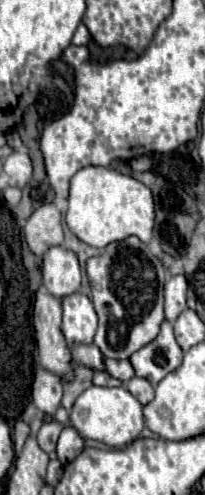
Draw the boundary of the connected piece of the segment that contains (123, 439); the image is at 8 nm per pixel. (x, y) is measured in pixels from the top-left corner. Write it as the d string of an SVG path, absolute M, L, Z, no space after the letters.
M90 386L74 402L72 412L70 412L70 426L74 426L84 438L100 440L114 448L124 448L128 444L132 444L144 428L142 404L122 386L118 386L118 388Z

